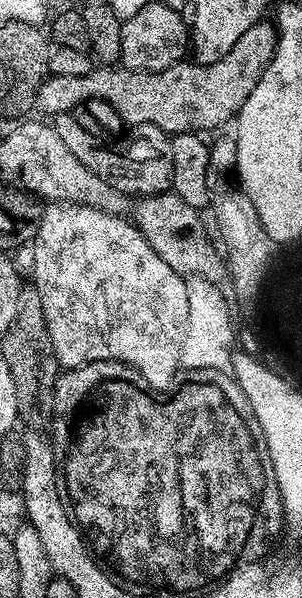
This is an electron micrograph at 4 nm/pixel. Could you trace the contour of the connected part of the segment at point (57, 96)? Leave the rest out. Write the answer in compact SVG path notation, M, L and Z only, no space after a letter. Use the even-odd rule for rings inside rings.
M265 19L256 21L235 42L235 47L231 47L231 51L227 51L227 55L223 55L223 59L219 59L210 65L199 65L192 60L182 59L177 64L167 67L161 73L140 73L124 67L94 67L87 75L59 75L58 77L50 75L39 87L36 108L49 113L48 115L72 113L75 107L79 107L79 103L94 97L111 103L111 107L115 107L115 111L119 111L122 122L129 127L154 125L170 135L175 133L201 133L206 131L205 129L217 129L220 125L227 124L228 121L230 124L236 118L237 112L243 107L243 103L247 103L247 95L251 95L251 91L255 91L255 83L259 83L263 71L275 55L277 27L276 24L269 22L268 25L267 22L268 20Z

